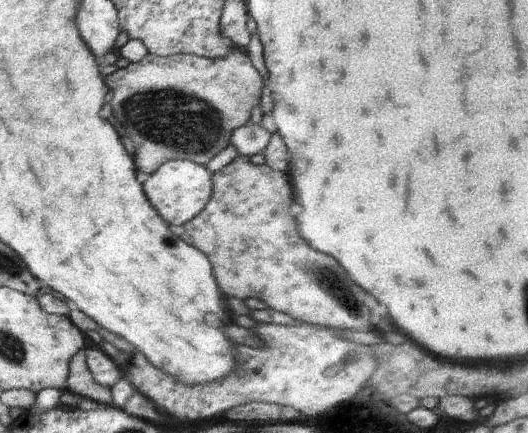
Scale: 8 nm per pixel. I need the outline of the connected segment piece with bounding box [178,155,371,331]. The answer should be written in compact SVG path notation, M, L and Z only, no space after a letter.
M238 155L230 164L213 173L212 180L211 199L202 212L181 226L178 234L186 244L195 246L208 258L221 292L230 298L264 300L268 307L284 312L301 323L334 327L341 331L371 329L371 310L364 303L366 292L332 256L310 248L310 244L298 236L296 220L292 216L294 198L286 173L275 171L266 164L255 165L249 157Z

